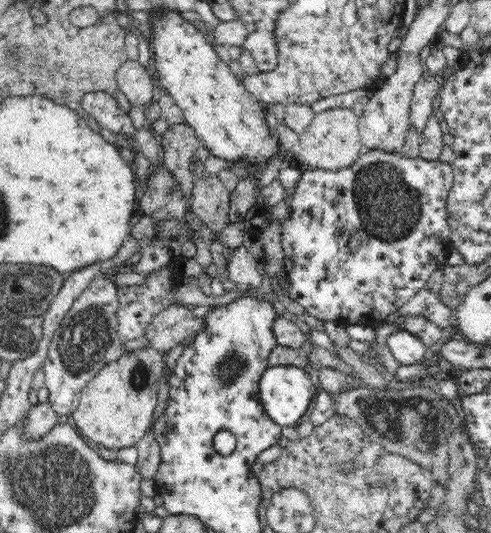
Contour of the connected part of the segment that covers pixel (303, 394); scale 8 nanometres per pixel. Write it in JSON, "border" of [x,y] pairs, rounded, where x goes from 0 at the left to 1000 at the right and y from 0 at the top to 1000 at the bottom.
{"border":[[[591,683],[546,689],[534,702],[525,726],[530,754],[542,779],[568,799],[603,801],[607,788],[627,771],[631,752],[646,737],[640,720],[646,719],[635,717],[623,692]]]}

